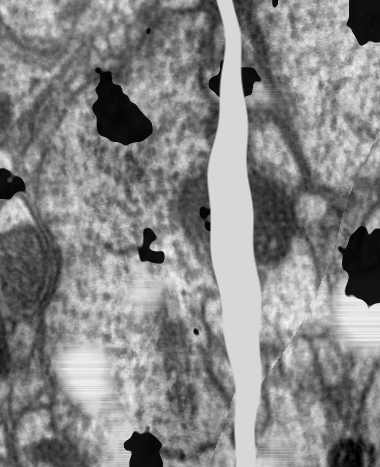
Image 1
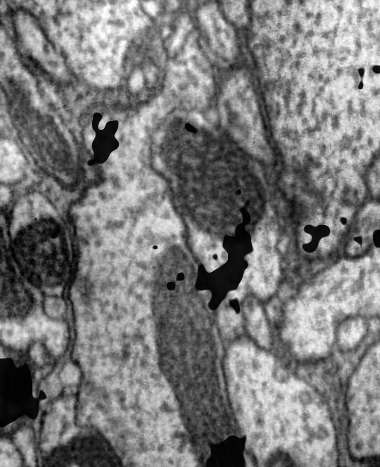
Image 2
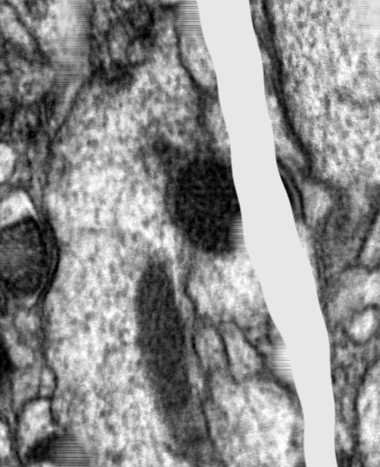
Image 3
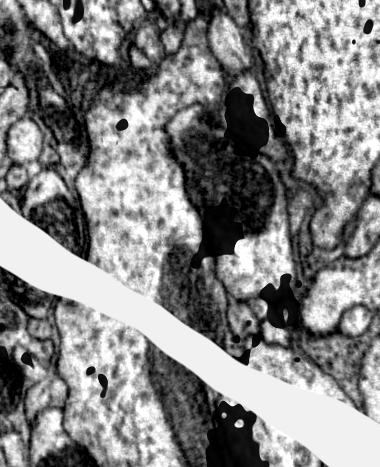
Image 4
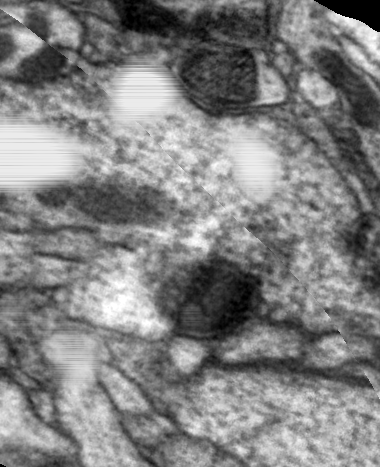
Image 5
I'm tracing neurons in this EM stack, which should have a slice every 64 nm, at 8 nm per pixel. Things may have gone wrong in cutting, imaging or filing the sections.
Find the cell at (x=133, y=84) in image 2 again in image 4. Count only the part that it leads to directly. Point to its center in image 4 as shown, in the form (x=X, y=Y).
(x=139, y=60)

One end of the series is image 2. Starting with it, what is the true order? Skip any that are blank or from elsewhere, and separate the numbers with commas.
2, 4, 3, 5, 1

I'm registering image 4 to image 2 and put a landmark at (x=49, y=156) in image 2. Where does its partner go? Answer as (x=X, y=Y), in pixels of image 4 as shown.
(x=62, y=138)

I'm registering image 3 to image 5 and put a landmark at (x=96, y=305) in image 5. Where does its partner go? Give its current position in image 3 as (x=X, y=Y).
(x=258, y=311)

